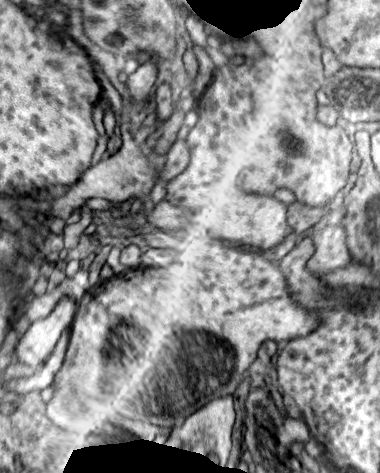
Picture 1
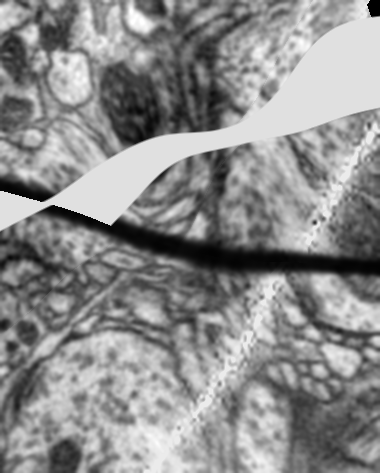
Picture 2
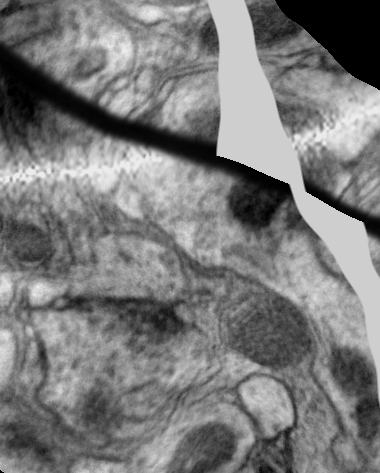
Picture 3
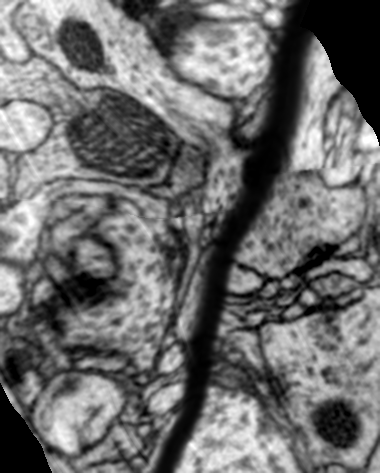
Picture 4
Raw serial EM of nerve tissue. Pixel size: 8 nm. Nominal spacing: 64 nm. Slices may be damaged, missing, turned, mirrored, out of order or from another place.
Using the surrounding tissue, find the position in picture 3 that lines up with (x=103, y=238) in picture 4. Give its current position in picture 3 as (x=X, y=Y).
(x=151, y=394)

